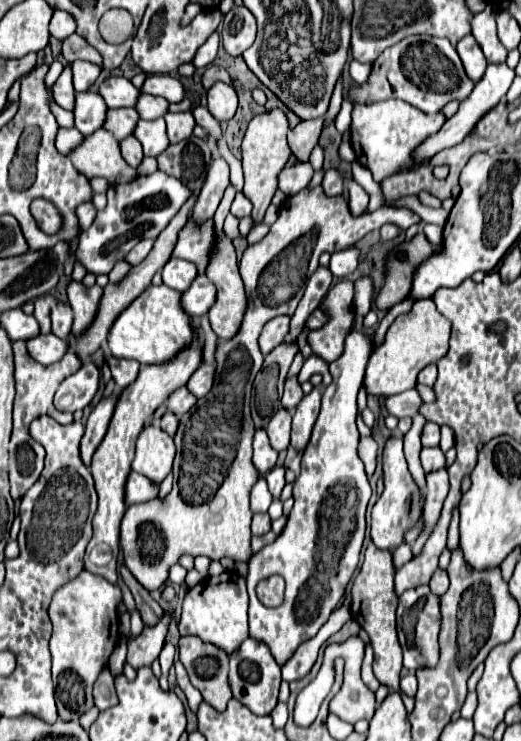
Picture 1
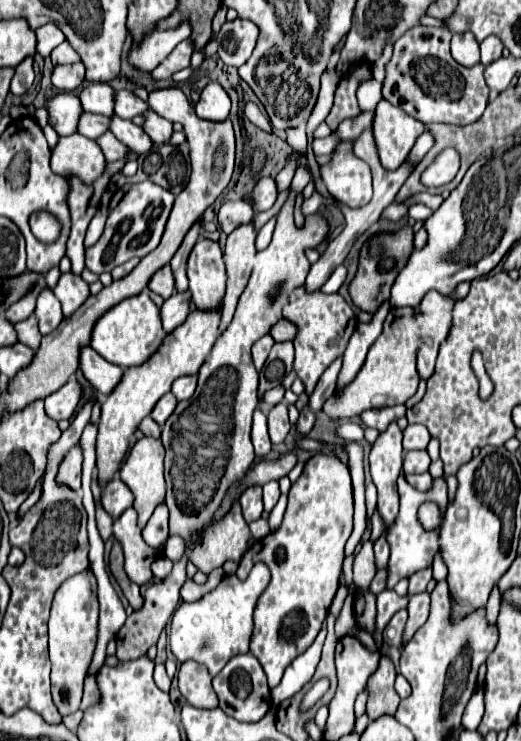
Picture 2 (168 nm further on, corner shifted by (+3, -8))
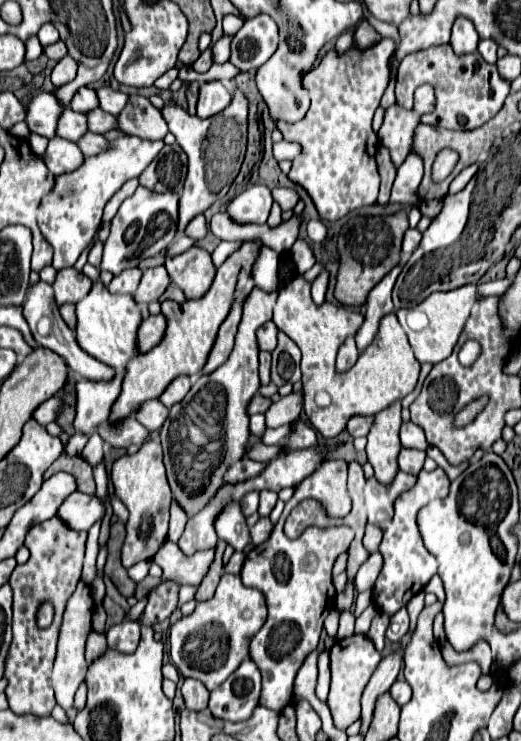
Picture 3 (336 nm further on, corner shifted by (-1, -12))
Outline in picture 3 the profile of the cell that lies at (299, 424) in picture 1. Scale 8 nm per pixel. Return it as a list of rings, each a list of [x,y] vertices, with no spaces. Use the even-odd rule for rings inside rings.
[[[348,336],[346,342],[340,346],[340,352],[338,352],[338,360],[336,360],[336,372],[348,372],[358,360],[358,350],[356,350],[356,344],[354,344],[354,336]]]

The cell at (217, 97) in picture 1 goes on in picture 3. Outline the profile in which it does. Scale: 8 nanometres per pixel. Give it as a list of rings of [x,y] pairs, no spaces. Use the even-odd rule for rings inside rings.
[[[206,82],[200,86],[200,98],[198,98],[198,116],[210,118],[222,112],[232,102],[230,92],[222,82]]]

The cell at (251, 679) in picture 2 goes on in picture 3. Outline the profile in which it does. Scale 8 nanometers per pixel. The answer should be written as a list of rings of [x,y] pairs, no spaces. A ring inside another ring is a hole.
[[[248,658],[240,664],[224,684],[210,692],[208,708],[222,720],[244,722],[252,716],[254,708],[260,704],[262,676],[258,666]]]

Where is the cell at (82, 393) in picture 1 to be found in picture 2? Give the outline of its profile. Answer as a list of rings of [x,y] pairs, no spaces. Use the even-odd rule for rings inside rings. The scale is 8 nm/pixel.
[[[72,378],[58,392],[44,398],[44,410],[52,420],[68,420],[80,402],[80,384]]]

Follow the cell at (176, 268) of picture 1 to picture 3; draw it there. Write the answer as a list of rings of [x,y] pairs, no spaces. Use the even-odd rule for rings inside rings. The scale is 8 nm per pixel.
[[[164,266],[148,268],[148,270],[144,270],[144,274],[142,274],[140,286],[138,286],[138,290],[136,290],[134,296],[136,296],[136,300],[138,300],[142,306],[146,306],[148,302],[158,300],[158,298],[166,292],[168,286],[170,286],[170,276],[168,276],[168,272],[166,272]]]

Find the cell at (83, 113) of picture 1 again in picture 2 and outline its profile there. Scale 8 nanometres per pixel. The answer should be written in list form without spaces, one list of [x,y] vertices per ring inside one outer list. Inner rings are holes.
[[[58,92],[54,96],[48,96],[46,110],[48,110],[48,124],[60,136],[70,136],[76,132],[82,106],[74,92]]]

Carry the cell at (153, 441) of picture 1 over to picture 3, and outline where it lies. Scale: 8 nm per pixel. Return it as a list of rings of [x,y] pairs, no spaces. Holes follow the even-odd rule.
[[[148,440],[140,446],[136,454],[124,454],[122,458],[118,458],[112,466],[112,482],[116,496],[124,502],[130,512],[126,524],[126,542],[122,548],[122,564],[124,568],[130,568],[140,560],[150,560],[156,554],[156,548],[160,548],[160,544],[166,540],[168,532],[172,492],[162,464],[160,442]]]

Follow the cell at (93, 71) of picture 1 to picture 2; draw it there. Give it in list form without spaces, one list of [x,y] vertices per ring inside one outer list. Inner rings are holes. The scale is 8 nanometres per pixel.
[[[58,64],[52,70],[52,84],[58,90],[76,90],[84,82],[84,64]]]

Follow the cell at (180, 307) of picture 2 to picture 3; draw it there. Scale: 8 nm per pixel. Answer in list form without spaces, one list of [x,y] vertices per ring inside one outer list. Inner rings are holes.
[[[160,312],[158,316],[146,316],[144,324],[140,324],[140,354],[148,352],[150,348],[154,348],[156,344],[160,344],[160,340],[166,334],[166,316]]]

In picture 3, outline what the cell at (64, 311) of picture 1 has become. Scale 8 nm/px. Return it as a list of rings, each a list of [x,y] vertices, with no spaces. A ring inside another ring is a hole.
[[[38,282],[36,286],[32,286],[28,290],[28,298],[24,302],[24,318],[28,320],[30,324],[30,330],[32,330],[32,336],[34,340],[38,340],[44,348],[50,348],[54,352],[58,352],[66,363],[70,370],[78,372],[82,378],[86,380],[96,380],[96,382],[110,382],[114,378],[114,368],[108,368],[106,364],[100,364],[100,360],[96,360],[86,352],[84,352],[78,344],[76,344],[76,336],[74,332],[66,326],[66,322],[62,320],[60,312],[58,312],[58,304],[54,300],[54,292],[52,292],[52,286],[46,284],[46,282]]]

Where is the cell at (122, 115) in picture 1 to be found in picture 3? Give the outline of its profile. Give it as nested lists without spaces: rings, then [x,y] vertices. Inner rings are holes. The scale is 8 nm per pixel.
[[[68,108],[68,112],[64,112],[64,116],[60,118],[58,136],[66,138],[66,140],[72,140],[72,142],[78,142],[86,132],[88,132],[86,114],[78,114],[78,112],[72,112]]]

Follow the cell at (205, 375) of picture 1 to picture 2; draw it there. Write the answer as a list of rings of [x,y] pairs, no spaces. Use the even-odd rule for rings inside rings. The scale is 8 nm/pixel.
[[[180,376],[172,384],[172,394],[176,396],[176,400],[192,398],[194,390],[196,390],[196,376]]]

